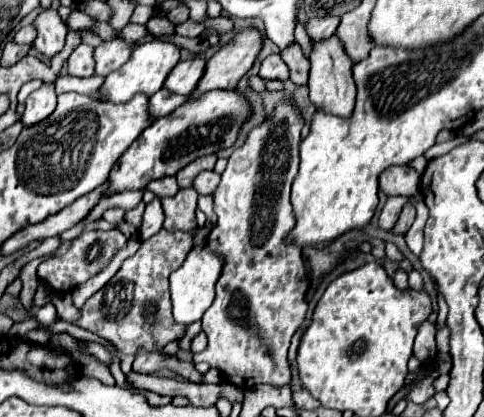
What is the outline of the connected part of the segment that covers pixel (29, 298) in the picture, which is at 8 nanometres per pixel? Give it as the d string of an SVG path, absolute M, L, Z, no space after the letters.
M45 255L40 259L34 259L27 263L21 270L19 278L22 281L22 290L19 295L19 300L21 304L30 312L32 312L34 306L34 295L38 287L38 277L36 275L36 270L38 266L45 260L51 259L53 255Z

